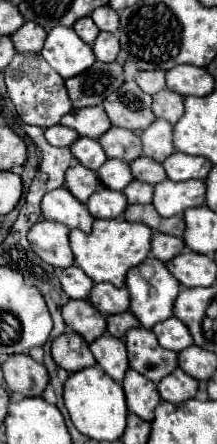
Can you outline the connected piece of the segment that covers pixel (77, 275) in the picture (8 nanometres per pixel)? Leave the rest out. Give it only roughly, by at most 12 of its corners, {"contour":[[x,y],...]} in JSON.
{"contour":[[77,265],[61,273],[71,299],[87,299],[95,283]]}

